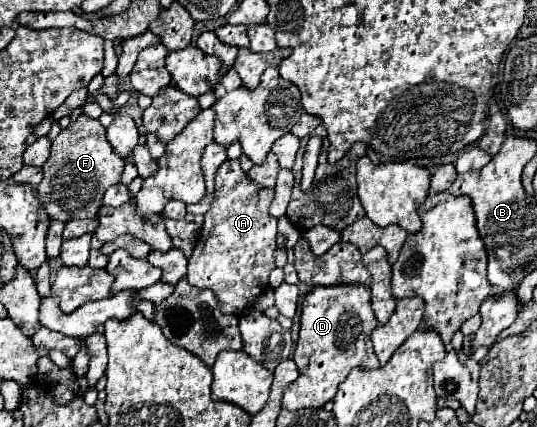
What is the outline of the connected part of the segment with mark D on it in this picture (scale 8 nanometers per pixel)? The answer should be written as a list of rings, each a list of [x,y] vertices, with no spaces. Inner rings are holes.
[[[317,286],[305,294],[301,304],[299,340],[293,352],[299,378],[283,390],[283,408],[323,408],[337,394],[337,386],[353,368],[375,370],[379,360],[369,338],[377,324],[371,308],[371,290],[367,286]]]

